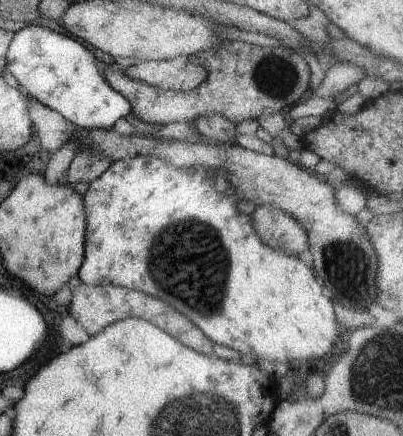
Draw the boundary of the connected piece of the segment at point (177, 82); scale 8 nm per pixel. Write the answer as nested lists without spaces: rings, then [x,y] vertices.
[[[178,56],[164,61],[140,61],[127,67],[124,74],[146,85],[172,91],[188,91],[199,86],[206,78],[207,71]]]

